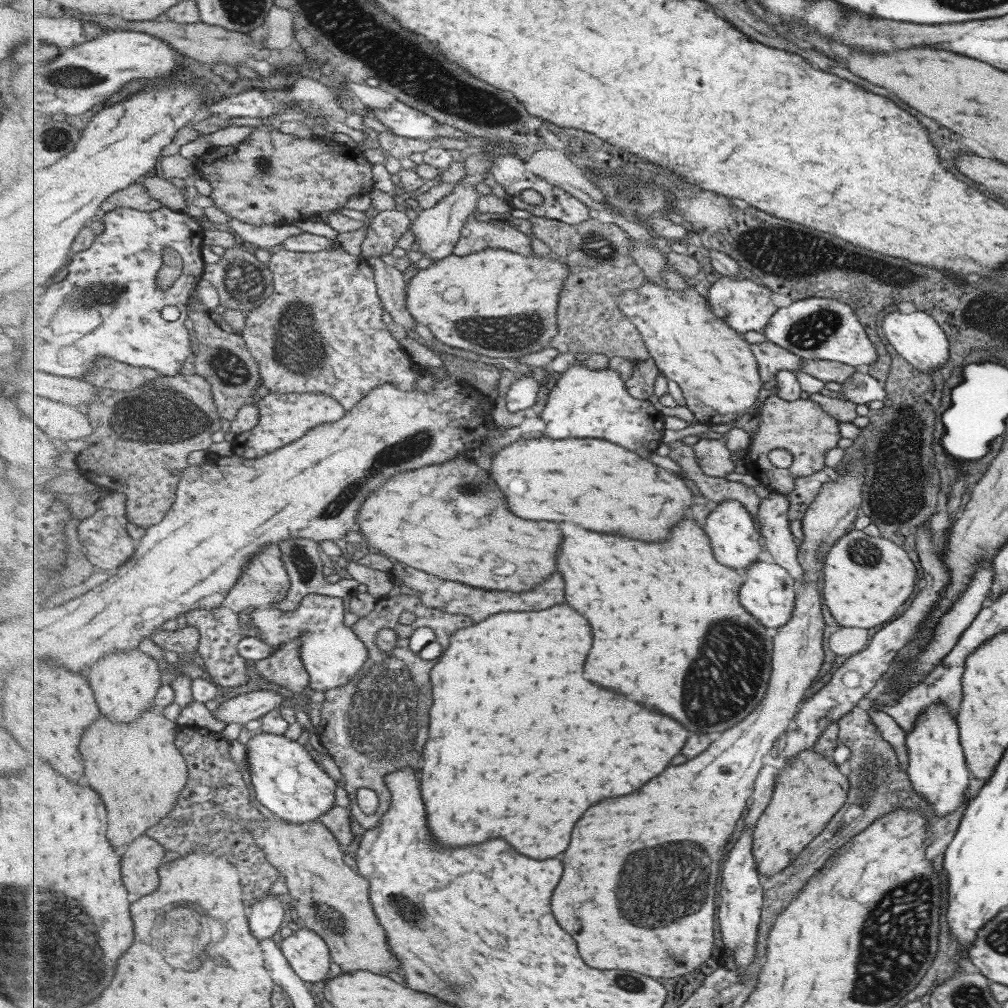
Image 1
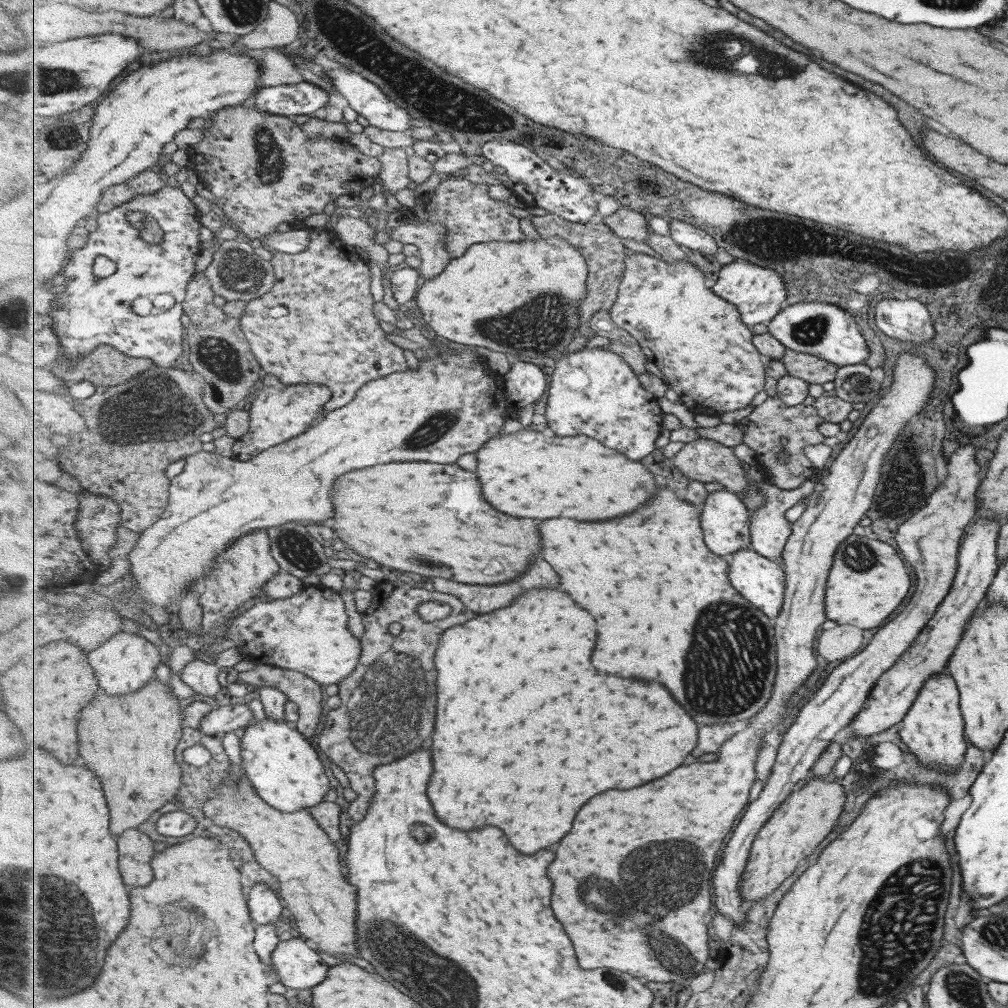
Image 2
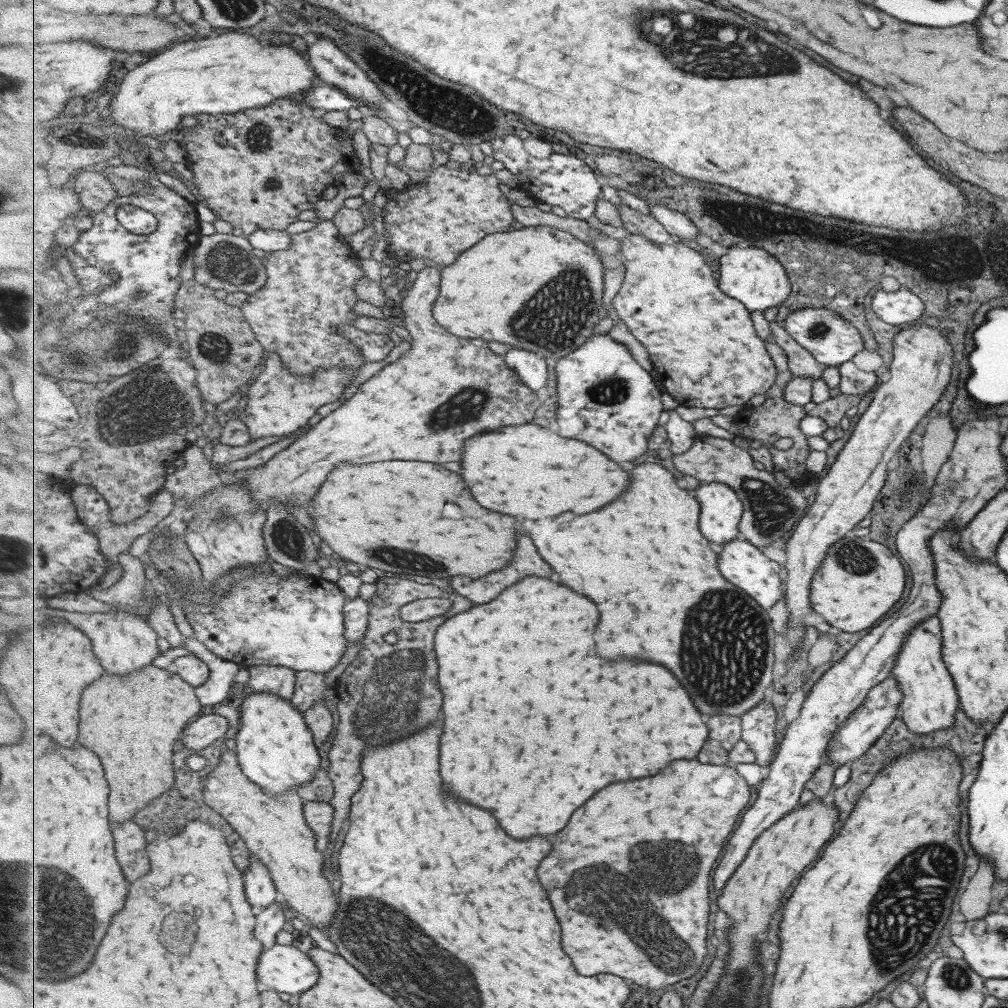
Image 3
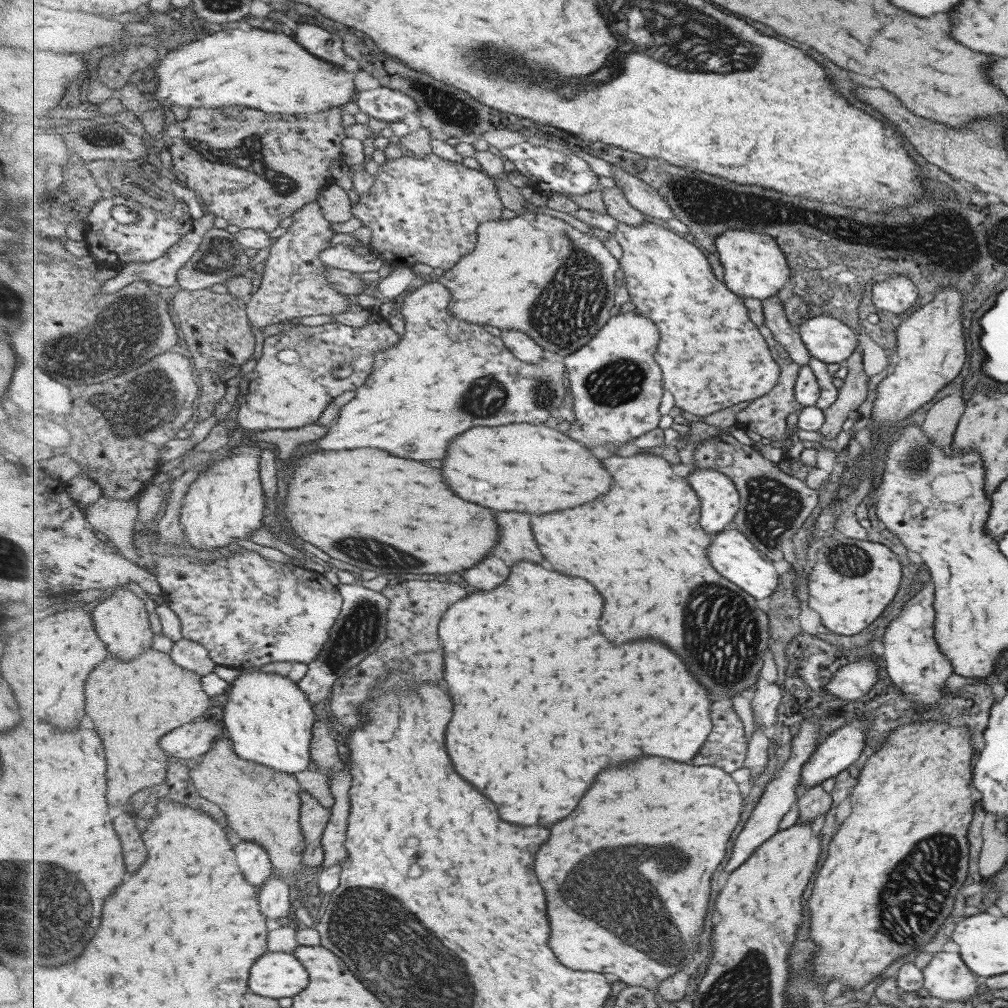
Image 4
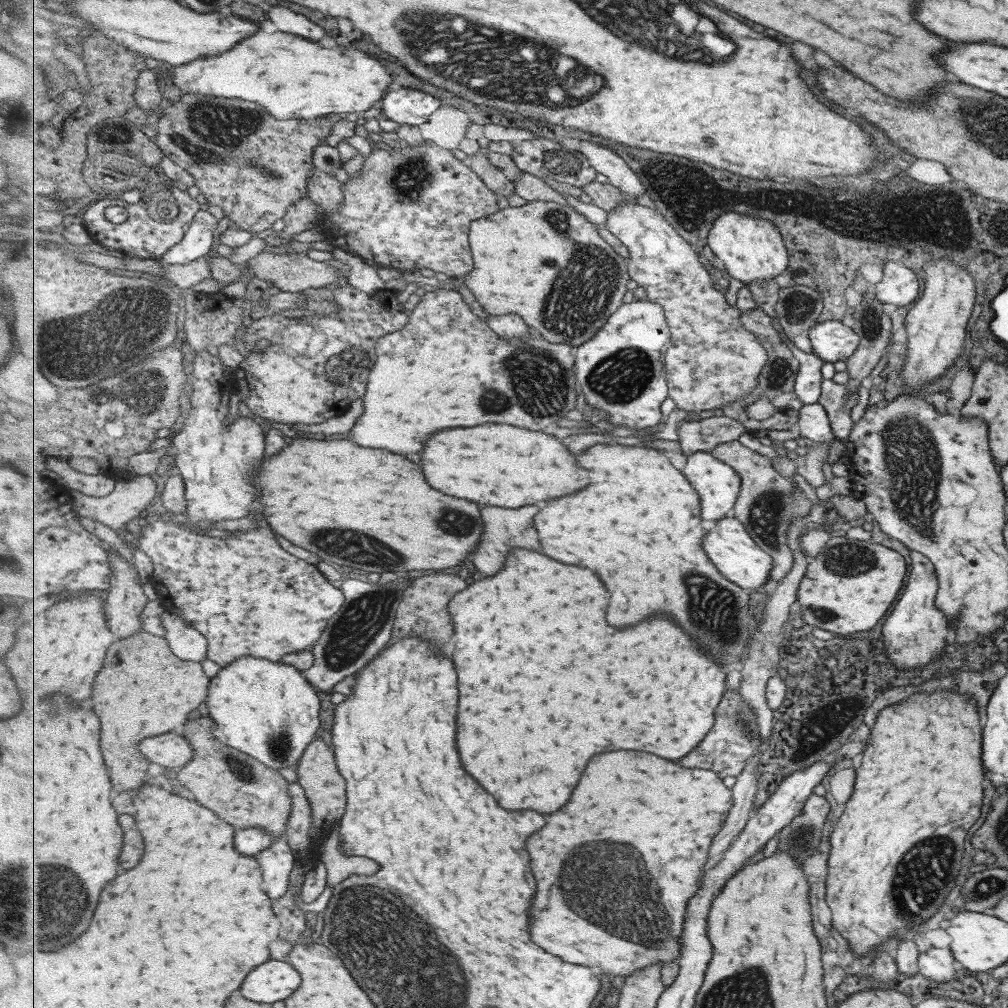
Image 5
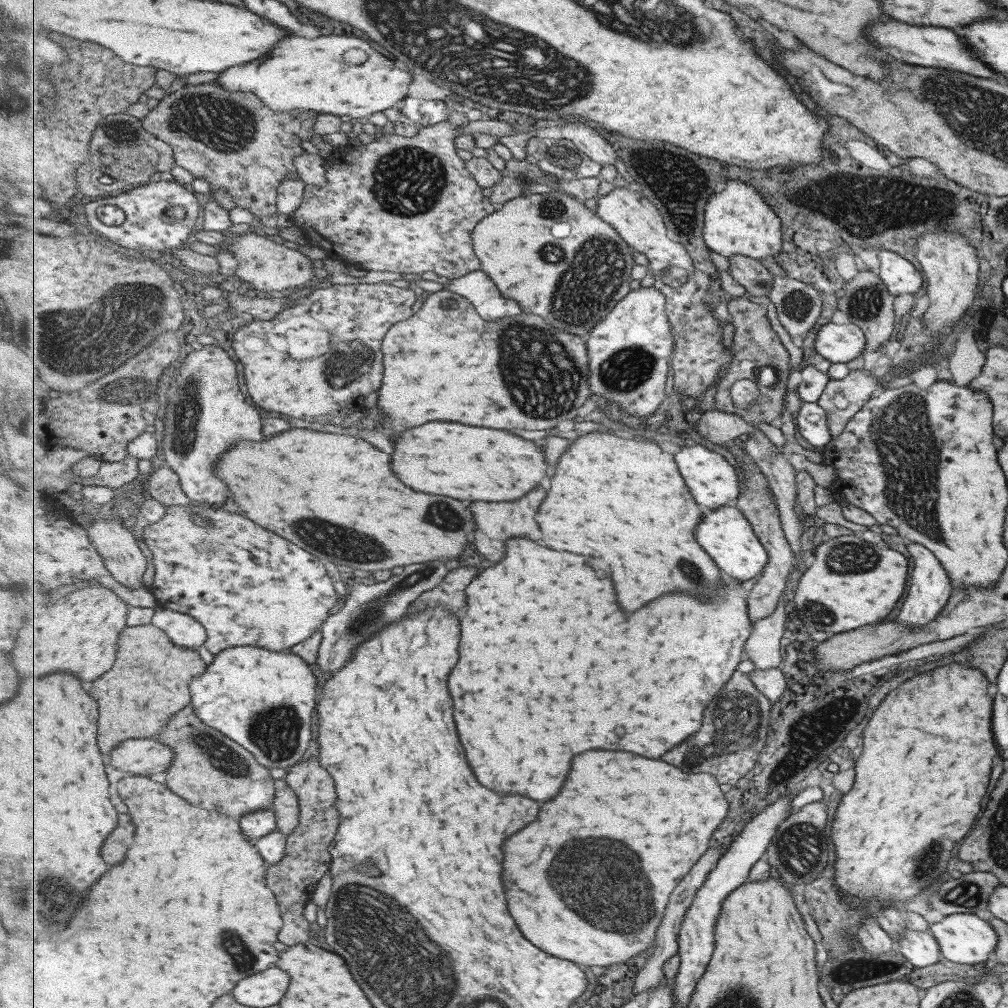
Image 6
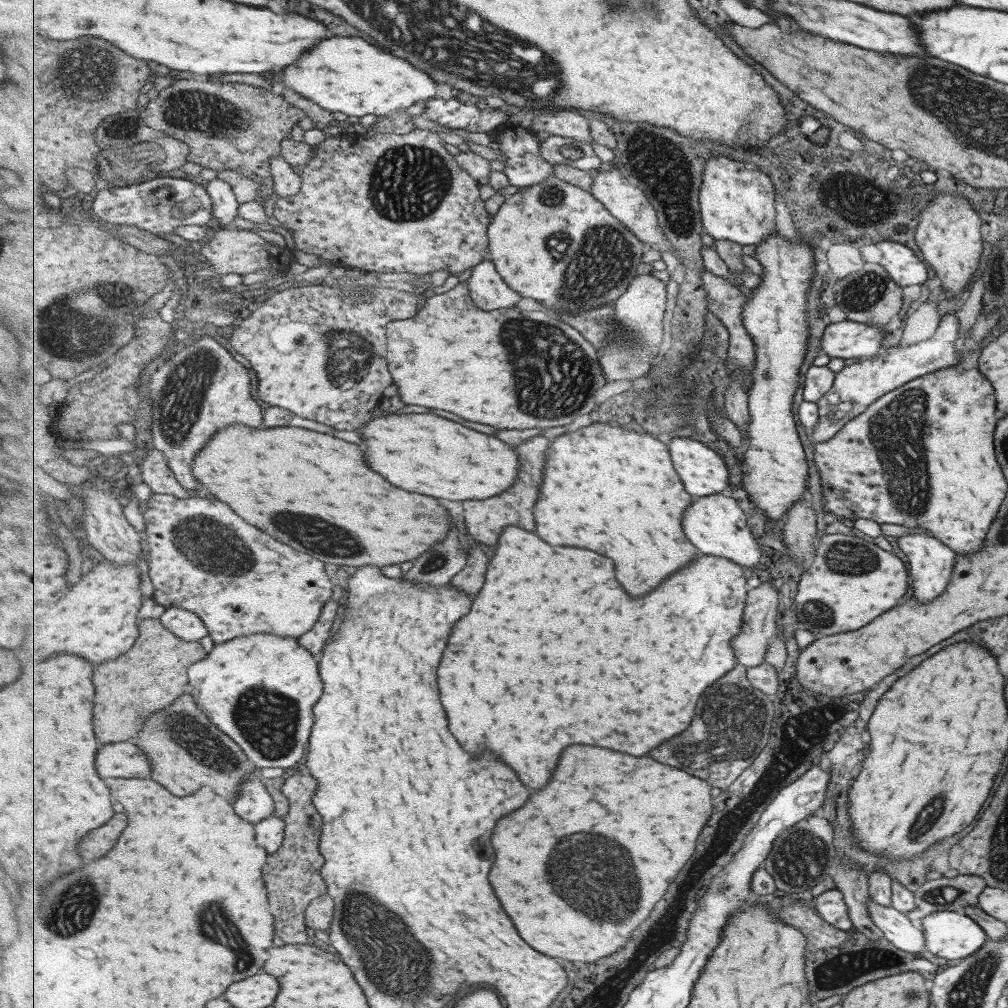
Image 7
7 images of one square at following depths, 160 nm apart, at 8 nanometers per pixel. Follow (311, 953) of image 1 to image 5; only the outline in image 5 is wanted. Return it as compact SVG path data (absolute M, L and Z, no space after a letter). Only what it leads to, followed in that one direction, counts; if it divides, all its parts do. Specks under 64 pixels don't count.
M271 960L247 976L241 992L253 1002L275 1004L289 998L299 986L301 976L289 962Z

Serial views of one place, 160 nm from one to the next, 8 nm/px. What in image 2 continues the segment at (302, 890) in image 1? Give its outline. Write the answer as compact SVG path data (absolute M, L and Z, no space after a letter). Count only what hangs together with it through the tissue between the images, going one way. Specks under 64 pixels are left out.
M232 764L231 772L236 785L221 785L219 796L205 804L204 815L214 824L231 828L247 839L254 849L259 865L280 880L281 899L297 920L297 930L307 940L317 944L319 950L339 958L341 961L348 961L345 956L361 958L361 954L358 954L358 944L356 944L359 937L359 929L356 924L358 892L357 887L343 876L339 848L335 846L334 842L331 842L330 836L319 826L319 822L311 815L310 810L303 808L299 812L280 812L259 796L258 790L250 779L243 778L239 766Z

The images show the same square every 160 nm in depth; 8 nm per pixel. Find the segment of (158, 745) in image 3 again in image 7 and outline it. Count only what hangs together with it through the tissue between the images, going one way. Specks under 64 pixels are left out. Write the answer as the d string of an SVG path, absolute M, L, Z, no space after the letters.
M145 619L139 628L143 630L139 644L135 644L127 656L103 662L95 670L95 730L103 744L127 742L137 736L149 714L167 708L185 694L185 688L190 684L190 666L208 655L202 641L178 637L161 619Z

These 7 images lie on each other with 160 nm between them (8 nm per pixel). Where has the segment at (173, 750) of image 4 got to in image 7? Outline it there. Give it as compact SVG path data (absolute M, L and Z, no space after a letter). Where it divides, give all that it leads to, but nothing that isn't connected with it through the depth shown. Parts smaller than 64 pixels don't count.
M131 742L107 744L99 752L99 774L103 778L147 778L152 764L146 752Z

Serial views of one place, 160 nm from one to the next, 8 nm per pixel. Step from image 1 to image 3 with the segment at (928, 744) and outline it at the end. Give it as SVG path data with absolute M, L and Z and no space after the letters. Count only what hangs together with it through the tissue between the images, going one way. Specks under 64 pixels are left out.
M936 615L926 616L905 635L890 670L901 693L901 700L898 702L901 720L915 737L946 729L954 721L958 696L941 658L940 638L938 618Z

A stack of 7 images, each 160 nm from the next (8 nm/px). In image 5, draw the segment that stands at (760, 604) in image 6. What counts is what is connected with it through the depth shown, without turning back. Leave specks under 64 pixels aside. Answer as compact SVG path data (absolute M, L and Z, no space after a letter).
M739 440L720 444L711 454L730 464L742 478L742 491L732 515L745 525L753 540L774 559L770 578L782 581L789 574L793 562L788 545L791 521L804 518L812 504L805 499L791 476L783 476L773 469L771 458L745 448Z

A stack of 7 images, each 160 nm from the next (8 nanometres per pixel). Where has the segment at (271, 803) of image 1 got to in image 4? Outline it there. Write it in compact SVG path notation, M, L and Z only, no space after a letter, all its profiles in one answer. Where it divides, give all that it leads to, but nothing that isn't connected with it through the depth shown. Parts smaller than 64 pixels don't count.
M260 668L244 669L226 692L222 716L225 733L232 740L232 747L240 757L255 761L275 770L295 774L313 769L310 744L314 740L314 724L317 721L310 696L291 677L282 674L263 672Z

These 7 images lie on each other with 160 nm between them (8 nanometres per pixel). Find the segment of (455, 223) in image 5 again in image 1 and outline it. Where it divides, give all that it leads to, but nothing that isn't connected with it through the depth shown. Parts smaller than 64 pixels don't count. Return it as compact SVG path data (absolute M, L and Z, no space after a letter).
M471 215L462 233L462 238L454 248L457 256L467 256L486 248L502 248L525 256L534 255L531 238L509 226L505 219L481 221Z

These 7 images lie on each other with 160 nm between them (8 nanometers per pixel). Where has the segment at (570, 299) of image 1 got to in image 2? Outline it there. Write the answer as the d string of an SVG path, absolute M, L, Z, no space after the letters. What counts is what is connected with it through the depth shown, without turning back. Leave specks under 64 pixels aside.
M555 213L540 217L530 216L530 218L541 236L545 237L559 233L569 243L574 244L583 253L583 256L586 256L587 264L590 268L590 276L588 277L590 292L582 300L582 306L580 306L581 325L579 325L579 331L576 336L582 335L589 338L596 336L595 332L591 331L588 326L589 320L598 310L609 311L616 303L620 284L626 272L626 256L630 250L623 244L623 238L617 236L610 226L606 226L598 219L587 224L581 224L568 221L563 216L559 217Z

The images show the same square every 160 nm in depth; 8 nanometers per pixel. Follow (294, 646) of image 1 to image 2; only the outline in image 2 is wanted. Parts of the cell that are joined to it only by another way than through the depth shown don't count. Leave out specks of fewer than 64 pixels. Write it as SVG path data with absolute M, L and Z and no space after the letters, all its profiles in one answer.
M258 664L253 670L242 672L238 675L238 680L252 684L257 687L271 685L279 690L285 691L285 694L290 698L290 701L299 705L299 720L294 722L294 726L305 735L305 738L315 736L321 718L323 718L323 692L324 687L310 676L303 674L296 670L289 670L288 668L281 668L274 664Z

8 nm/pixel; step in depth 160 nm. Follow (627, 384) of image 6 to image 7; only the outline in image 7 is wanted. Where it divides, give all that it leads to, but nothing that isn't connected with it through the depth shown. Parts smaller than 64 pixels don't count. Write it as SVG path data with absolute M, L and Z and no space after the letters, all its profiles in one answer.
M651 273L637 275L627 290L614 303L616 310L617 330L620 338L615 340L605 352L603 370L607 372L607 380L626 380L647 376L651 370L651 362L659 352L663 342L663 318L667 310L667 283L659 280Z

